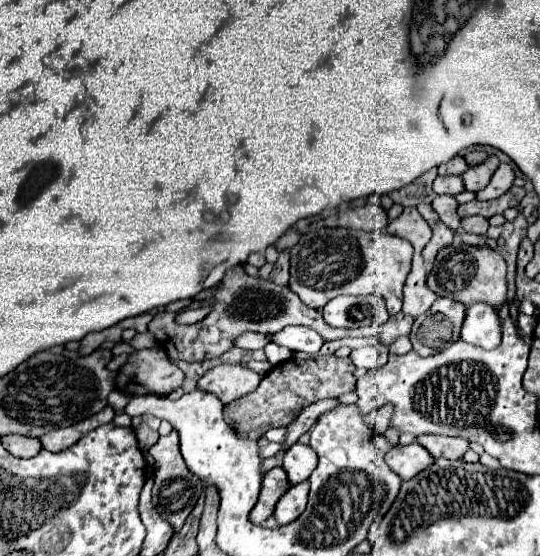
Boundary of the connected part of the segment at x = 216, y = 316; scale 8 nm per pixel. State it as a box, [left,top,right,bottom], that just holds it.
[149,265,379,361]

